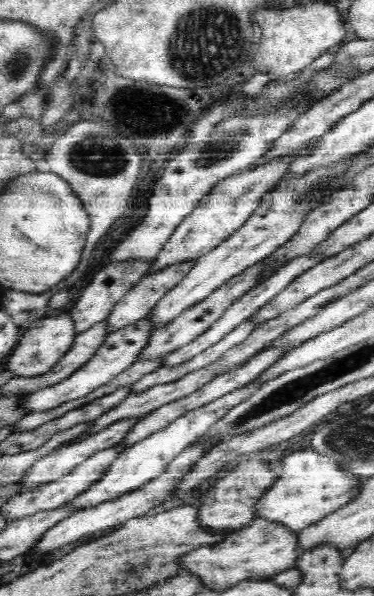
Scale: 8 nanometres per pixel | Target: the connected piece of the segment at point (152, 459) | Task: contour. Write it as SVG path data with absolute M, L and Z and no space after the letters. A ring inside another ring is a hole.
M248 381L247 384L216 398L213 402L208 402L206 405L186 412L183 416L179 416L177 420L171 422L167 428L151 434L149 438L141 440L139 444L135 444L135 446L122 451L117 456L117 459L111 463L111 466L109 466L109 469L99 482L91 486L89 490L78 494L73 500L69 500L66 503L67 507L74 510L72 514L77 514L77 512L89 510L89 508L93 508L92 506L101 504L103 501L113 500L133 490L139 490L141 486L145 486L153 478L161 476L167 470L169 463L173 462L173 458L177 458L185 448L196 442L198 438L203 437L214 424L217 424L219 420L223 419L223 416L231 408L237 406L237 404L241 404L243 400L247 400L249 396L253 396L255 392L259 392L261 386L263 386L263 383L259 383L259 381Z

